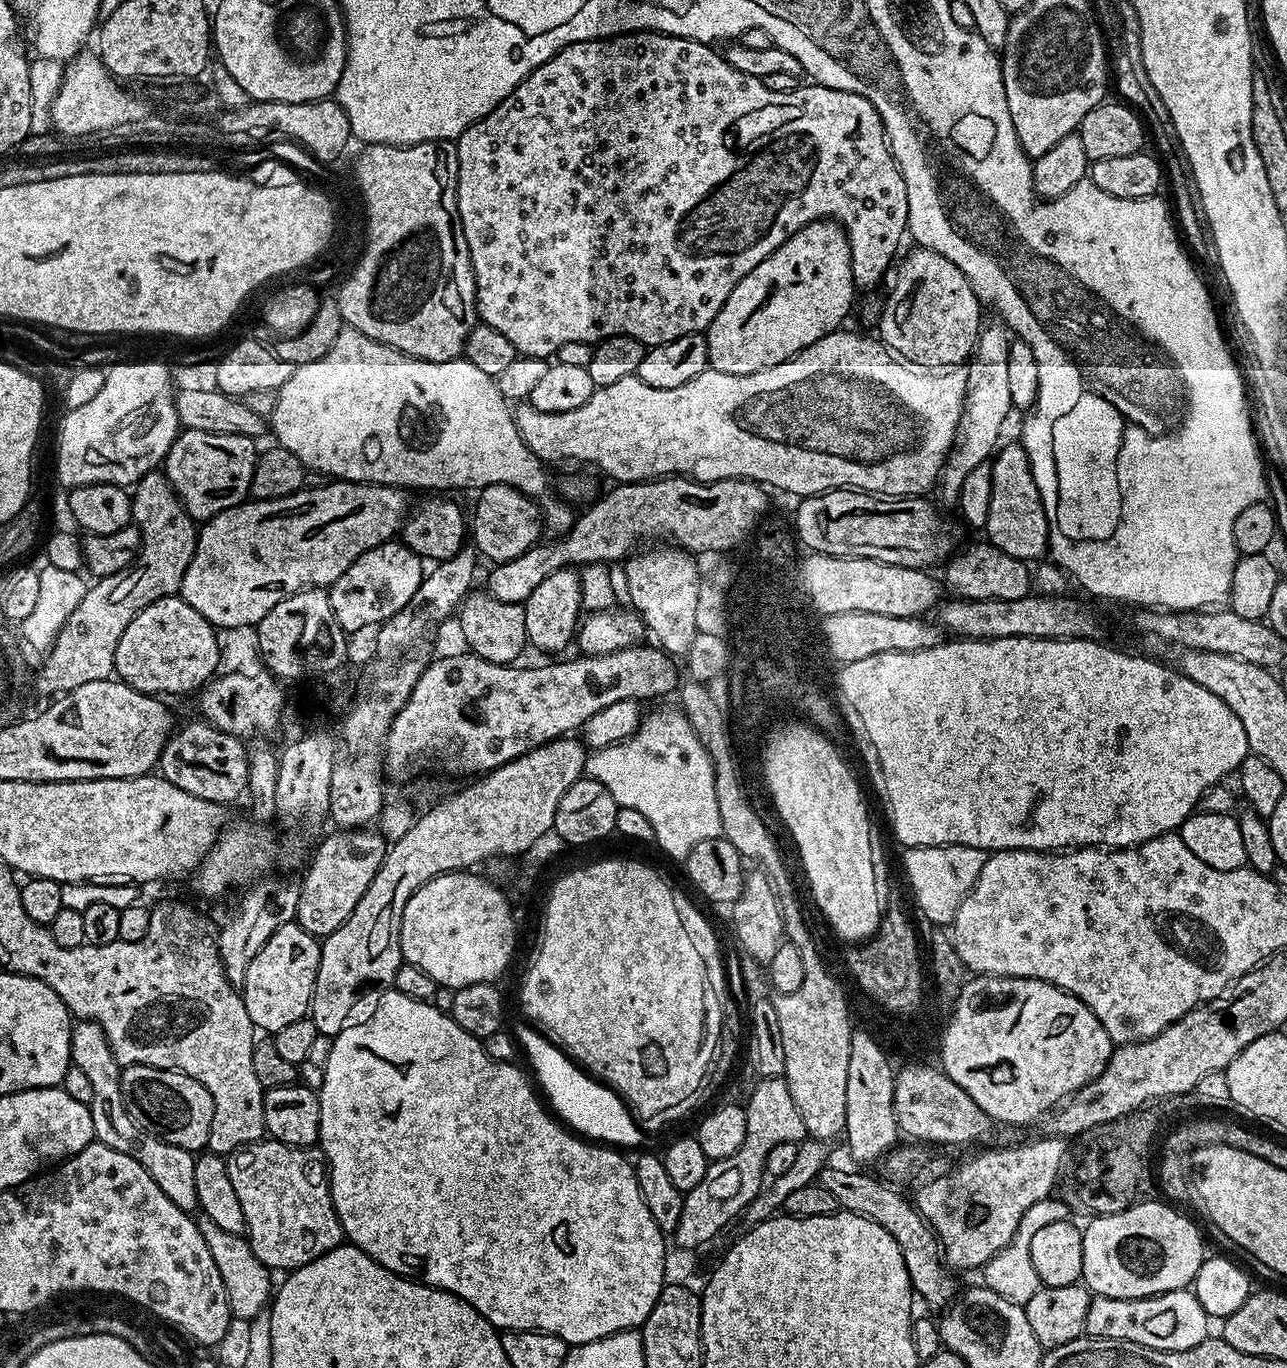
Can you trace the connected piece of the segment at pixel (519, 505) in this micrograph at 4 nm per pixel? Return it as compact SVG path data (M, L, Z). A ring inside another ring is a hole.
M505 484L481 488L477 496L480 497L476 500L476 509L470 512L470 540L483 559L485 556L491 562L513 560L541 539L542 512L535 500Z

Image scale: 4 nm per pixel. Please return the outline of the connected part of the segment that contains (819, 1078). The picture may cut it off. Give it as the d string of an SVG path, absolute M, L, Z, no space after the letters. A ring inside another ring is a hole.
M777 992L771 1002L782 1029L782 1050L786 1050L783 1079L788 1081L790 1098L794 1098L798 1114L802 1114L805 1133L811 1139L832 1142L836 1135L839 1137L843 1133L846 1122L846 1066L850 1066L850 1038L854 1031L848 1017L849 997L843 1000L799 1000L796 992Z

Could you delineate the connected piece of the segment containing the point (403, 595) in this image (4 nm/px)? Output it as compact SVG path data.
M393 538L374 546L374 550L366 550L366 554L359 556L342 578L331 584L327 589L330 606L334 606L334 614L345 633L353 634L363 628L372 630L398 614L411 601L425 575L425 561L399 539Z

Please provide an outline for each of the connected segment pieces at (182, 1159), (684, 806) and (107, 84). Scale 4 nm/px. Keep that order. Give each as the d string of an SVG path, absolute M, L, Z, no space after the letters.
M77 1019L72 1026L72 1059L71 1063L78 1070L83 1070L86 1078L94 1086L94 1098L90 1105L94 1118L94 1134L101 1144L110 1146L110 1150L118 1150L122 1154L130 1154L134 1162L138 1162L158 1182L158 1190L174 1202L184 1212L195 1213L198 1208L198 1189L194 1183L194 1166L196 1156L184 1148L167 1144L157 1136L151 1136L148 1131L138 1126L124 1105L120 1089L121 1064L116 1061L110 1050L110 1042L95 1020Z
M679 707L647 713L632 736L589 751L584 776L602 782L619 807L640 811L654 826L655 843L677 862L687 858L698 842L721 835L715 768Z
M81 51L63 65L64 77L52 100L52 124L61 137L103 134L123 124L145 119L145 105L127 92L125 85L109 72L95 51Z

